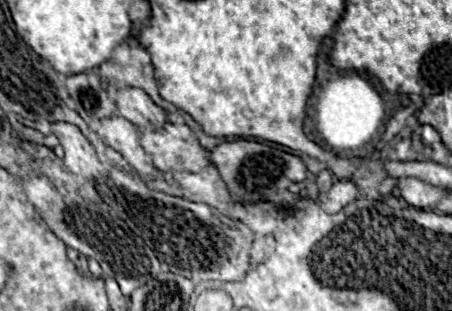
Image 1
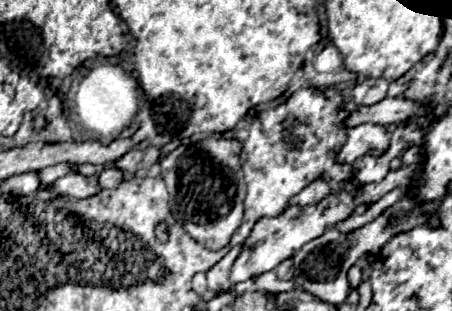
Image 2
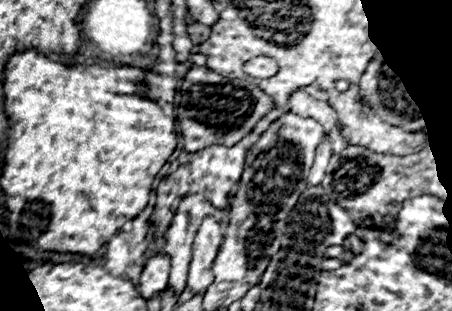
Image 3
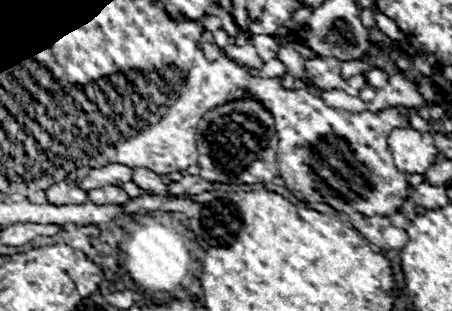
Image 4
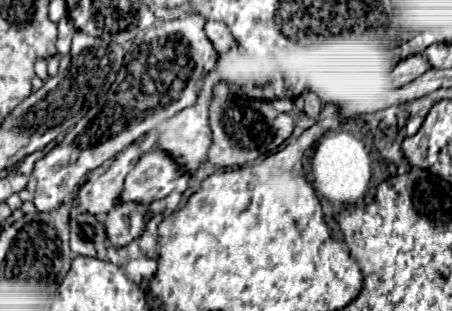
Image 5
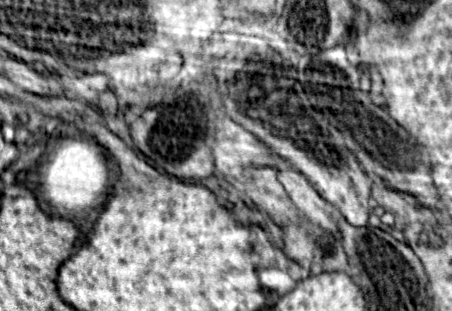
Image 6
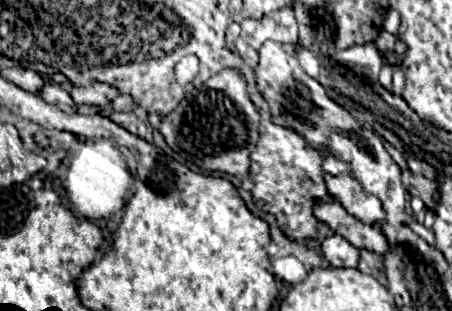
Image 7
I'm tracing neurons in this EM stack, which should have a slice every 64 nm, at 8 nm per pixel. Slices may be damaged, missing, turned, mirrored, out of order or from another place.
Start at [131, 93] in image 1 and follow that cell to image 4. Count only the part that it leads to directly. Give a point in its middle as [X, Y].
[428, 196]

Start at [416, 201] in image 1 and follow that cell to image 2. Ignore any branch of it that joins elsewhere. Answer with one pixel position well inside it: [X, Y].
[48, 175]

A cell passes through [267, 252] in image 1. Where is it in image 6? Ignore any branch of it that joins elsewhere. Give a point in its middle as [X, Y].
[218, 44]

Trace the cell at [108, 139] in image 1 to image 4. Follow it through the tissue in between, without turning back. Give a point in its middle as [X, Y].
[412, 150]

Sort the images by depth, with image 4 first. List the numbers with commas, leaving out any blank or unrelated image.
4, 2, 7, 3, 6, 5, 1

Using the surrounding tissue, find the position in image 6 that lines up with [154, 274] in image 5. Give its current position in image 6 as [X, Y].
[263, 285]

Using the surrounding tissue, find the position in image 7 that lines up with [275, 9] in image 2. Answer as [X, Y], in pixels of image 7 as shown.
[231, 309]

